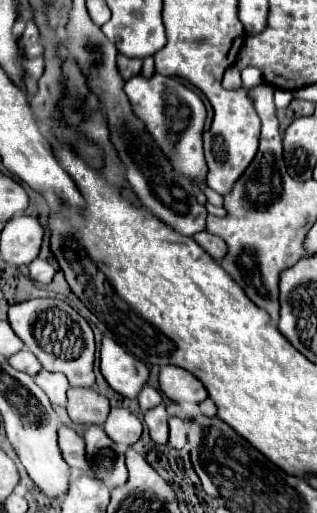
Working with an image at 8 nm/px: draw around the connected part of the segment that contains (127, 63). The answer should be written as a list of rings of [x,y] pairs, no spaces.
[[[118,54],[118,70],[124,80],[132,78],[134,74],[140,74],[142,70],[142,60],[140,58],[126,58],[124,54]]]

